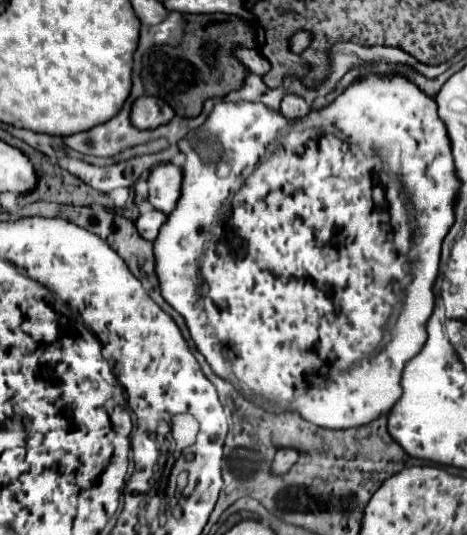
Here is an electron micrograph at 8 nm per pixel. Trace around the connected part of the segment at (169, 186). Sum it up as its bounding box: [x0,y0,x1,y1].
[149,165,183,213]

